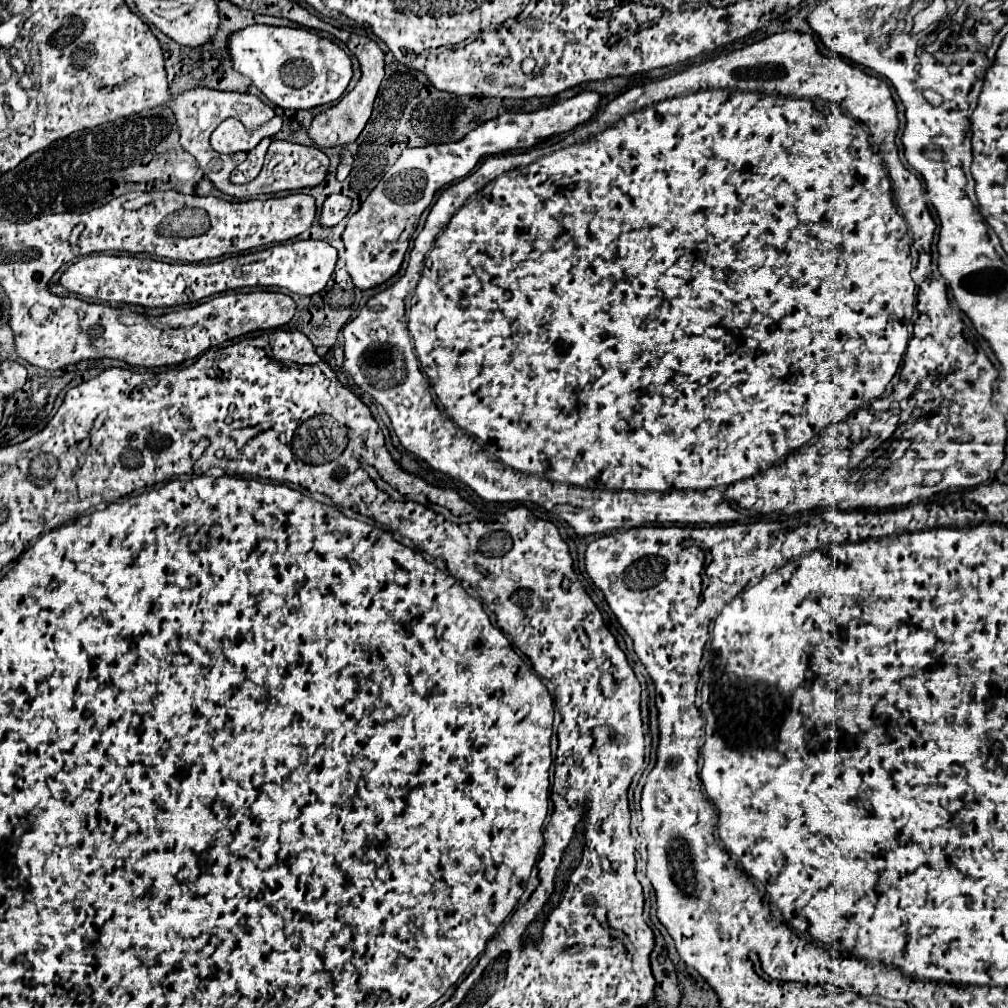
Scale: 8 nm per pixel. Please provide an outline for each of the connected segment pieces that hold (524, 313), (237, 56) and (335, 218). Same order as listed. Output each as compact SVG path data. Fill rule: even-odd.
M783 31L783 33L775 33L775 35L771 35L771 37L765 37L765 39L761 39L761 41L757 41L757 43L753 43L753 45L749 45L749 47L743 47L743 49L739 49L739 51L733 51L733 53L727 53L727 54L723 54L723 55L720 55L720 56L718 56L718 57L715 57L715 58L711 58L711 59L708 59L708 60L706 60L706 61L703 61L703 62L701 62L701 63L699 63L699 64L693 64L693 65L691 65L691 66L689 66L689 67L688 67L688 68L687 68L687 69L685 69L685 70L684 70L684 71L682 71L682 72L679 72L679 73L676 73L676 74L673 74L673 75L671 75L671 76L668 76L668 77L665 77L665 78L663 78L663 79L661 79L661 80L653 80L653 81L651 81L651 82L650 82L650 81L648 81L648 82L646 82L646 83L645 83L645 84L643 84L643 85L640 85L640 86L636 86L636 87L635 87L635 86L634 86L634 87L632 87L632 88L630 88L630 89L629 89L629 90L628 90L628 91L625 91L625 92L623 92L623 93L621 93L621 95L619 95L619 97L616 97L616 98L615 98L615 99L613 99L613 101L611 101L611 102L609 102L609 103L607 103L607 104L606 104L606 105L605 105L605 107L604 107L604 108L603 108L603 109L602 109L602 110L601 110L601 111L600 111L600 112L599 112L599 115L597 115L597 117L595 117L595 118L594 118L594 119L593 119L593 120L591 120L591 121L589 121L589 122L588 122L588 123L586 123L586 124L584 124L584 125L583 125L583 126L581 126L581 127L580 127L580 128L578 128L578 129L577 129L577 130L576 130L576 131L579 131L579 132L580 132L580 133L589 133L589 137L587 137L587 139L585 139L585 141L579 141L579 143L575 143L575 145L569 145L569 147L565 147L565 149L559 149L559 151L555 151L555 153L551 153L551 155L545 155L545 157L541 157L541 159L538 159L538 158L539 158L539 157L540 157L540 156L542 156L542 154L543 154L543 153L544 153L544 152L543 152L543 149L541 149L541 148L540 148L540 149L538 149L538 148L534 148L534 149L532 149L532 150L531 150L531 151L528 151L528 152L524 152L524 153L507 153L507 154L500 154L500 155L492 155L492 156L490 156L490 157L488 157L488 158L487 158L487 161L485 161L485 163L483 163L483 165L479 165L479 167L477 167L477 169L475 169L475 171L473 171L473 173L469 173L469 175L467 175L467 177L465 177L465 179L461 179L461 181L459 181L459 183L453 183L453 185L449 185L449 187L447 187L447 189L445 189L445 191L443 191L443 193L441 193L441 195L439 195L439 199L437 199L437 201L435 201L435 205L433 205L433 207L431 207L431 211L429 211L429 217L427 217L427 221L425 221L425 227L423 227L423 231L421 231L421 233L419 233L419 235L417 235L417 239L415 239L415 247L413 247L413 251L411 251L411 257L409 257L409 265L407 265L407 269L405 269L405 273L403 273L403 277L401 277L401 279L397 279L397 281L395 281L395 283L391 283L391 285L389 285L389 287L387 287L387 289L383 289L383 291L379 291L379 293L375 293L375 295L373 295L373 297L371 297L371 299L369 299L369 301L367 301L367 305L365 305L365 307L363 307L363 309L361 309L361 313L359 313L359 315L357 315L357 317L355 317L355 319L353 319L353 321L349 321L349 323L347 323L347 325L345 325L345 327L343 327L343 335L345 335L345 345L343 345L343 351L345 351L345 369L347 369L347 371L349 371L349 373L351 373L351 377L353 377L353 381L355 381L355 383L357 383L357 385L359 385L359 387L361 387L361 389L363 389L363 391L367 391L367 393L369 393L369 395L371 395L371 397L375 397L375 399L377 399L377 401L379 401L379 403L381 403L381 405L383 405L383 409L385 409L385 411L387 411L387 415L389 415L389 419L391 419L391 423L393 423L393 429L395 429L395 435L397 435L397 437L399 437L399 441L401 441L401 445L403 445L403 447L405 447L405 449L407 449L407 451L409 451L409 453L413 453L413 455L417 455L417 457L419 457L419 459L423 459L423 461L425 461L425 463L429 463L429 465L431 465L431 467L433 467L433 469L435 469L435 471L441 471L441 473L447 473L447 475L449 475L449 477L457 477L457 479L461 479L461 481L463 481L463 483L465 483L465 485L469 485L469 487L471 487L471 489L473 489L473 491L475 491L475 493L477 493L477 495L479 495L479 497L481 497L481 499L483 499L483 501L493 501L493 503L505 503L505 501L531 501L531 503L535 503L535 505L539 505L539 507L543 507L543 509L547 509L547 511L549 511L549 513L555 513L555 515L559 515L559 517L561 517L561 519L563 519L563 521L567 521L567 523L569 523L569 525L571 525L571 527L573 527L573 529L575 529L575 533L577 533L577 535L578 535L578 536L580 536L580 537L583 537L583 536L587 536L587 535L591 535L591 533L605 533L605 531L613 531L613 529L631 529L631 528L636 528L636 527L643 527L643 525L649 525L649 523L655 523L655 521L657 521L657 523L681 523L681 525L699 525L699 523L709 523L709 525L715 525L715 523L733 523L733 521L735 521L735 515L737 515L737 513L735 513L735 511L737 511L737 507L739 507L739 511L745 511L745 513L749 513L749 509L755 509L755 511L757 511L757 513L773 513L773 511L781 511L781 513L785 513L785 515L793 515L793 513L801 513L801 511L811 511L811 509L817 509L817 507L835 507L835 509L841 509L841 511L853 511L853 509L879 509L879 510L885 510L885 509L887 509L887 508L889 508L889 509L893 509L893 507L906 507L906 506L908 506L908 505L910 505L910 504L912 504L912 503L913 503L913 501L915 501L915 502L917 502L917 501L922 501L922 500L924 500L924 499L929 499L929 498L931 498L931 497L936 497L936 496L938 496L938 495L939 495L939 494L940 494L940 493L946 493L946 492L948 492L948 491L951 491L951 490L963 490L963 489L969 489L969 487L975 487L975 485L981 485L981 483L985 483L985 481L987 481L987 479L989 479L989 477L991 477L991 475L993 475L993 473L995 473L995 471L997 471L997 469L999 469L999 467L1001 467L1001 465L1003 465L1003 459L1005 459L1005 437L1007 437L1007 427L1005 427L1005 415L1003 415L1003 413L1001 413L1001 411L999 411L999 409L995 409L995 403L993 403L993 401L991 401L991 397L993 397L993 383L995 383L995 381L997 381L997 379L999 379L999 371L997 371L997 369L995 369L995 367L993 367L993 363L991 363L991 361L989 361L989 359L987 359L987 355L985 355L985 353L977 353L977 349L975 349L975 345L973 345L973 343L969 343L969 341L967 341L967 339L965 339L965 337L963 337L963 327L965 327L965 325L963 325L963 321L961 321L961 313L959 313L959 309L957 309L957 305L953 305L953 303L951 303L951 301L949 301L949 299L947 299L947 287L945 287L945 283L943 283L943 281L939 281L939 279L937 279L937 277L935 277L935 275L933 275L933 271L931 271L931 241L933 241L933 233L935 233L935 221L933 221L933 217L931 217L931 213L929 213L929 209L927 209L927 203L925 203L925 187L923 187L923 183L921 183L921 179L919 179L919 177L915 177L915 175L913 175L913 173L909 173L909 171L907 171L907 169L905 169L905 167L903 167L903 165L901 165L901 161L899 161L899 155L897 155L897 145L895 145L895 135L897 135L897 125L899 125L899 121L897 121L897 109L895 109L895 101L893 101L893 97L891 97L891 91L889 91L889 87L887 87L887 83L885 83L885 81L883 81L883 79L879 79L879 77L873 77L873 75L867 75L867 73L863 73L863 71L861 71L861 69L859 69L859 67L851 67L851 65L849 65L849 63L845 63L845 61L843 61L843 59L839 59L839 57L823 57L823 55L821 55L821 53L819 53L819 51L817 51L817 49L815 49L815 41L813 41L813 37L811 37L811 35L803 35L803 33L795 33L795 31ZM845 113L849 113L849 115L851 115L851 117L853 117L853 119L857 119L857 121L859 121L859 123L863 123L863 125L867 125L867 129L869 129L869 131L871 131L871 137L873 137L873 141L875 141L875 143L877 143L877 147L879 147L879 155L881 155L881 157L879 157L879 155L877 155L877 153L875 153L875 151L873 151L873 147L871 147L871 143L869 143L869 137L867 137L867 133L865 133L865 129L863 129L863 127L861 127L861 125L857 125L857 121L853 121L853 119L851 119L851 117L847 117L847 115L845 115ZM907 225L909 225L909 229L917 229L917 243L913 243L913 233L911 233L911 231L909 231L909 229L907 229ZM413 289L415 289L415 295L413 295L413 299L411 299L411 311L409 311L409 331L411 331L411 335L413 335L413 341L415 341L415 351L417 351L417 357L419 357L419 361L417 361L417 357L415 357L415 351L413 351L413 343L411 343L411 337L409 337L409 331L407 331L407 319L405 319L405 299L407 299L407 295L409 295L409 293L411 293L411 291L413 291ZM913 307L915 307L915 308L916 308L916 309L917 309L917 311L919 311L919 317L917 317L917 319L915 319L915 321L913 321L913 335L911 335L911 339L909 339L909 331L907 331L907 327L909 327L909 321L911 321L911 315L913 315ZM901 357L903 357L903 369L905 369L905 385L917 385L917 401L915 401L915 405L913 405L913 403L911 403L911 401L909 401L909 399L903 399L903 409L905 409L905 425L897 425L897 427L901 427L901 435L899 435L899 429L897 429L897 443L895 443L895 437L893 437L893 435L895 435L895 431L893 431L893 433L889 433L889 437L881 437L881 441L879 441L879 445L877 445L877 447L863 447L863 453L853 453L853 455L851 455L851 453L849 453L849 455L845 455L845 457L843 457L843 455L839 455L839 453L837 453L837 455L833 455L833 445L829 445L829 441L821 441L821 437L817 437L817 441L813 441L813 443L809 443L809 445L805 445L805 443L807 443L807 441L809 441L809 439L811 439L811 437L815 437L815 435L819 435L819 433L821 433L821 431L823 431L823 429L825 429L825 427L827 427L827 425L831 425L831 423L839 423L839 421L843 421L843 419L847 419L847 417L849 417L849 415L851 415L851 413L855 413L855 411L857 411L857 409L861 409L861 407L863 407L863 405L865 405L865 403L869 403L869 401L871 401L871 399L877 399L877 397L881 397L881 395L883 395L883 391L885 391L885 387L887 387L887 385L889 385L889 381L891 381L891 379L893 379L893 375L895 375L895 373L897 373L897 369L899 369L899 363L901 363ZM429 383L431 383L431 387L433 387L433 391L435 391L435 395L437 395L437 399L439 399L439 401L441 401L441 403L443 403L443 407L445 407L445 413L447 413L447 415L449 415L449 417L451 417L451 419L453 419L453 421L455 421L455 425L453 425L453 421L451 421L451 419L449 419L449 417L447 417L447 415L445 415L445 413L441 413L441 411L439 411L439 409L437 409L437 405L435 405L435 403L433 403L433 399L431 399L431 391L429 391L429 389L431 389L431 387L429 387ZM473 437L475 437L475 439L479 439L479 441L481 441L481 443L483 443L483 449L485 449L485 451L489 451L489 453L491 453L491 455L493 455L493 457L495 457L495 459L499 459L499 461L503 461L503 463L505 463L505 465L501 465L501 463L497 463L497 461L493 461L493 459L489 459L489 457L487 457L487 455L485 455L485 453L483 453L483 449L481 449L481 447L479 447L479 443L477 443L477 441L475 441L475 439L473 439ZM899 441L911 441L911 443L909 443L909 447L905 447L905 451L903 451L903 455L901 455L901 457L897 457L897 459L893 459L893 453L895 453L895 451L897 451L897 445L899 445ZM667 487L675 487L675 489L701 489L701 491L669 491L669 493L641 493L641 491L667 491Z
M251 25L233 33L227 49L233 67L247 75L267 99L283 109L313 109L333 103L345 93L353 77L349 55L333 41L307 29Z
M329 195L323 201L319 225L321 227L335 227L341 219L347 217L349 209L351 209L351 199L347 199L345 195Z

